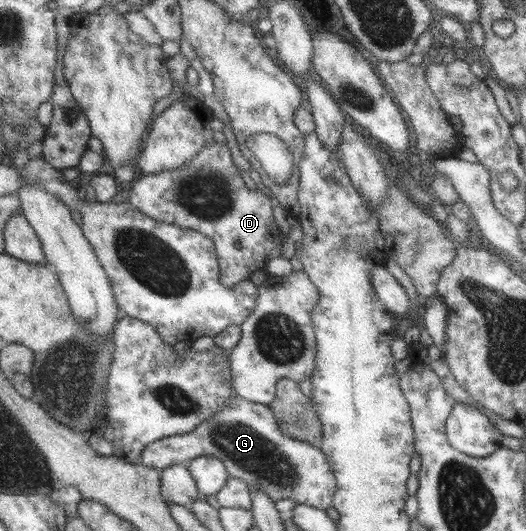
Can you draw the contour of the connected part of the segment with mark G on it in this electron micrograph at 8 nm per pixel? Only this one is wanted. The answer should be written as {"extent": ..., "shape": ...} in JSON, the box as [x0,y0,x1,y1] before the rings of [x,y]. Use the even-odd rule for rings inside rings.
{"extent":[141,391,338,510],"shape":[[[232,391],[232,397],[224,408],[192,433],[174,435],[149,444],[142,452],[141,463],[164,470],[174,464],[189,466],[200,456],[214,456],[224,461],[231,477],[243,479],[252,491],[264,490],[276,501],[291,499],[323,510],[334,505],[338,493],[337,475],[321,447],[294,439],[282,431],[271,405],[248,401]]]}

